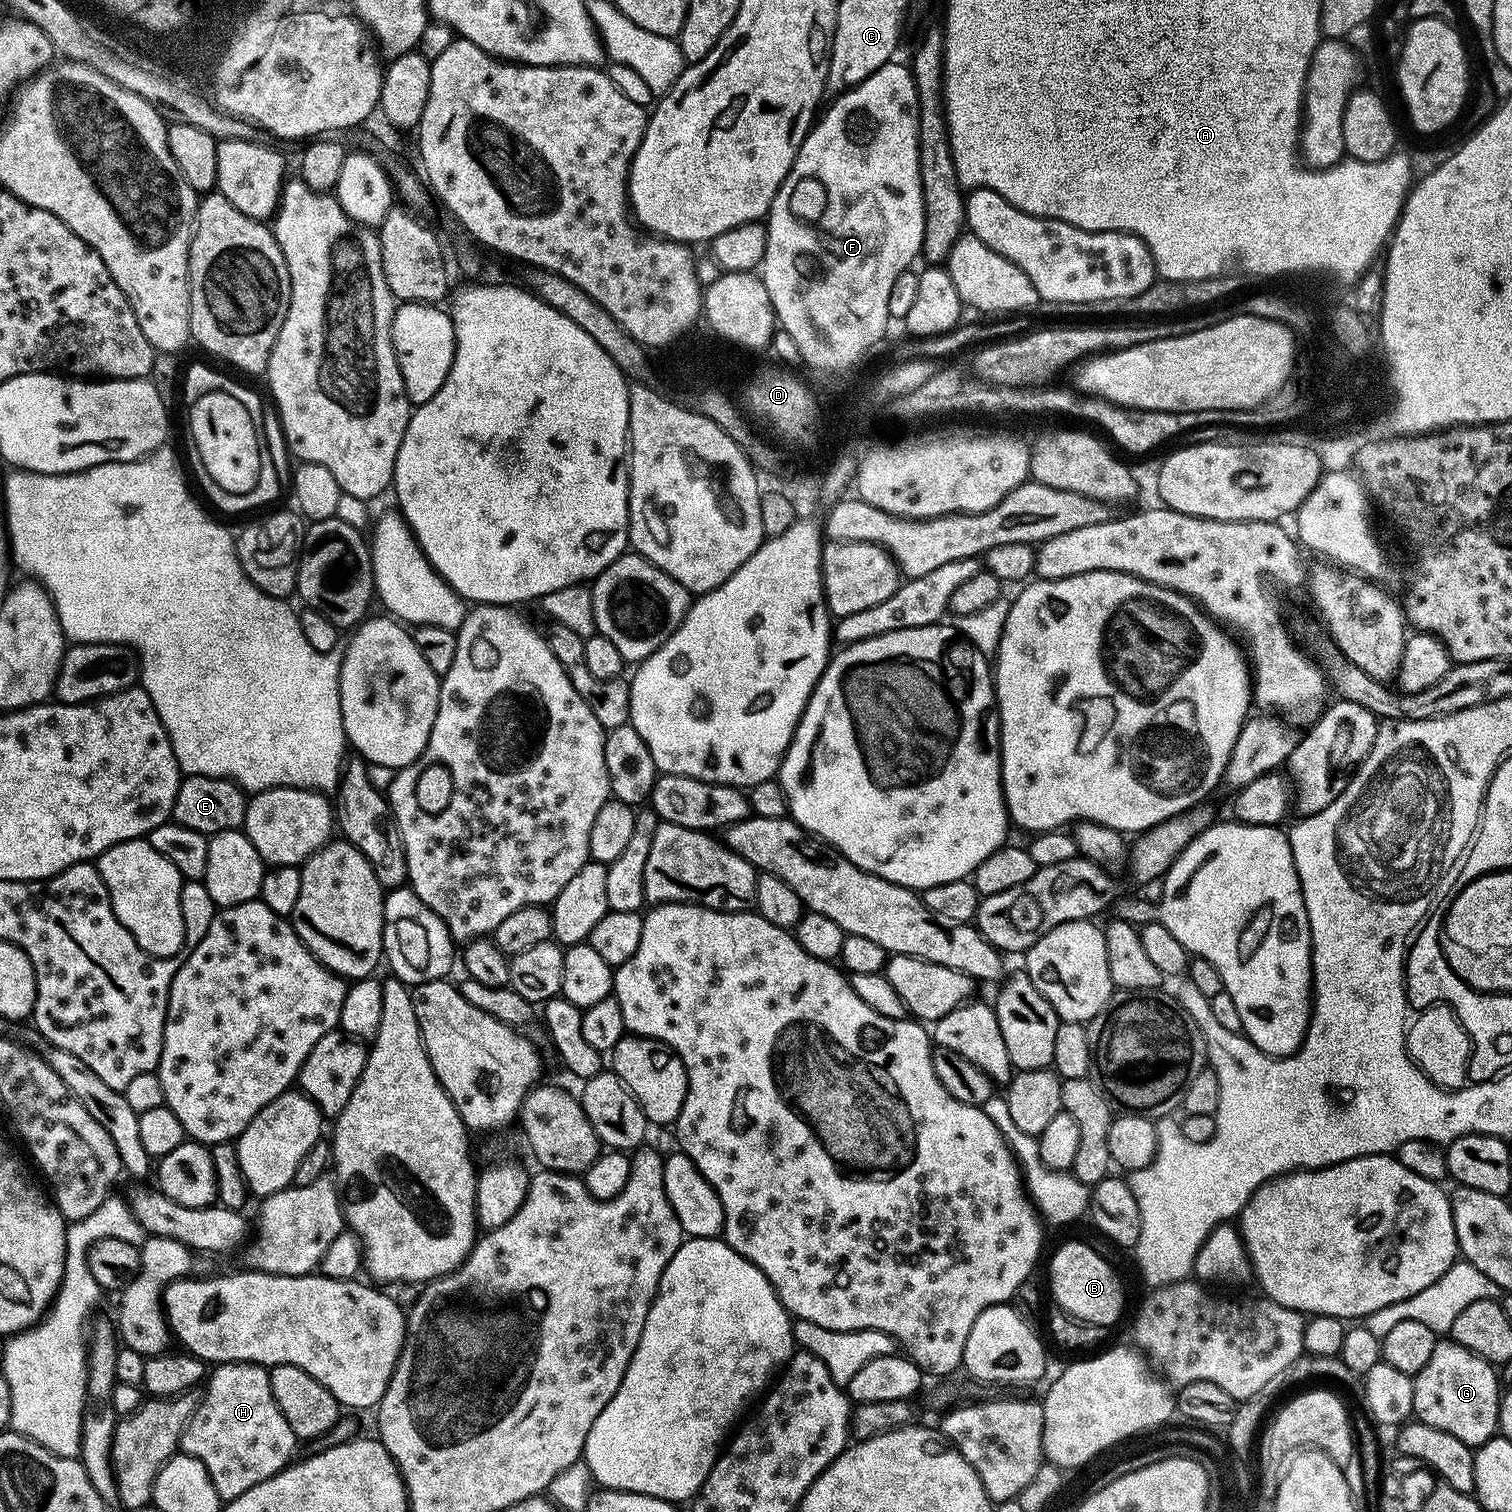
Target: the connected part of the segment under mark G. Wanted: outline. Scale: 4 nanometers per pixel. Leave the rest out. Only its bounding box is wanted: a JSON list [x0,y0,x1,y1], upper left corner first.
[1412,1338,1502,1450]

